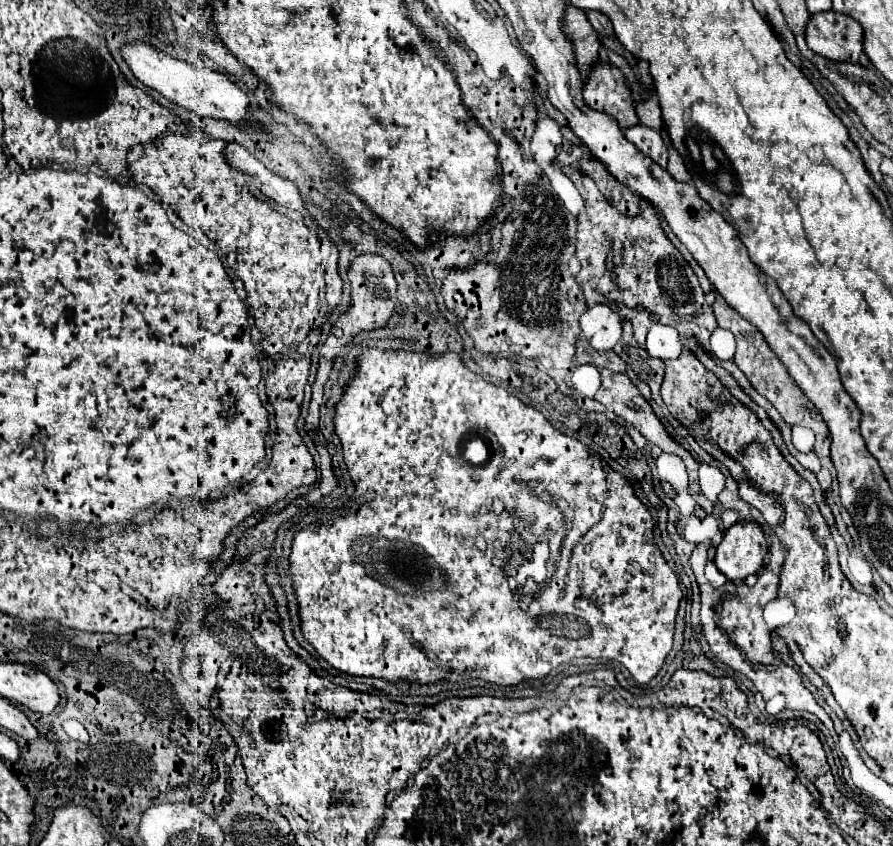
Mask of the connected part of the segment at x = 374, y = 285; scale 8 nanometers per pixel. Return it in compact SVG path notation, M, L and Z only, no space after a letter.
M358 256L352 266L350 266L350 282L352 282L352 306L346 314L342 314L334 328L330 330L330 336L328 340L324 342L322 350L320 350L320 366L318 366L318 376L316 376L316 382L312 386L312 400L308 409L308 415L306 417L305 429L316 434L320 443L325 443L326 440L319 429L319 417L320 417L320 404L322 404L322 396L324 396L324 384L334 368L334 358L340 354L340 350L348 344L352 344L352 340L356 338L356 334L364 332L364 330L380 330L388 324L388 320L392 318L396 306L398 306L398 296L396 296L396 278L392 274L392 266L380 258L380 256Z

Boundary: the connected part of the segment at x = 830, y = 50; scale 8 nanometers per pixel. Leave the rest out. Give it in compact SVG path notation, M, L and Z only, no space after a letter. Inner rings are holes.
M838 12L812 14L806 24L808 48L836 62L858 62L862 50L862 28L854 18Z

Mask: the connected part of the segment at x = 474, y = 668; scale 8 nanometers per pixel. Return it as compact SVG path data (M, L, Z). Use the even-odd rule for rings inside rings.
M364 348L362 356L358 358L358 364L360 366L358 366L356 378L350 382L340 404L336 406L336 418L334 418L336 434L340 436L340 442L342 442L344 462L348 466L350 478L356 484L356 492L352 498L354 502L351 500L345 505L347 509L344 506L331 515L328 524L320 524L320 526L312 524L300 530L294 536L294 546L290 554L290 574L292 574L294 590L298 596L302 634L314 646L314 650L332 668L340 672L346 672L352 676L378 676L388 682L398 682L400 678L408 678L408 680L418 680L420 684L428 684L428 682L436 682L444 678L450 682L465 678L482 678L488 682L512 686L512 684L518 684L520 680L544 678L552 668L560 666L562 662L588 656L593 659L618 660L620 664L628 668L628 672L634 676L638 684L648 684L658 674L668 652L672 650L674 618L676 618L678 604L682 598L682 590L680 590L676 574L666 564L666 560L662 558L660 550L654 544L650 512L636 498L628 480L620 476L618 472L614 472L614 484L612 484L612 476L610 472L604 470L600 458L594 456L582 442L558 432L538 410L526 406L514 394L508 394L504 388L472 374L460 362L460 356L454 352L446 352L442 356L428 356L422 352L396 352L396 350L384 352L384 350ZM472 438L480 438L488 448L488 460L484 464L470 464L464 458L464 448ZM488 506L491 506L490 511L498 516L501 530L508 532L508 522L512 523L515 531L519 532L524 541L527 556L532 554L531 543L533 542L530 541L549 542L550 554L557 559L556 569L552 578L540 588L540 592L530 594L528 588L520 586L518 588L520 594L514 596L508 584L504 582L504 578L486 576L484 574L486 570L480 568L480 562L476 562L474 518L480 512L484 512L484 508Z

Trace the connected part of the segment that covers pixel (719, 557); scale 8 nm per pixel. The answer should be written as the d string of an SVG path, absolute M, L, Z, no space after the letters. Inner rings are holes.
M736 522L724 532L724 540L718 544L714 564L732 582L742 582L750 574L758 574L764 566L768 552L766 534L756 522Z

